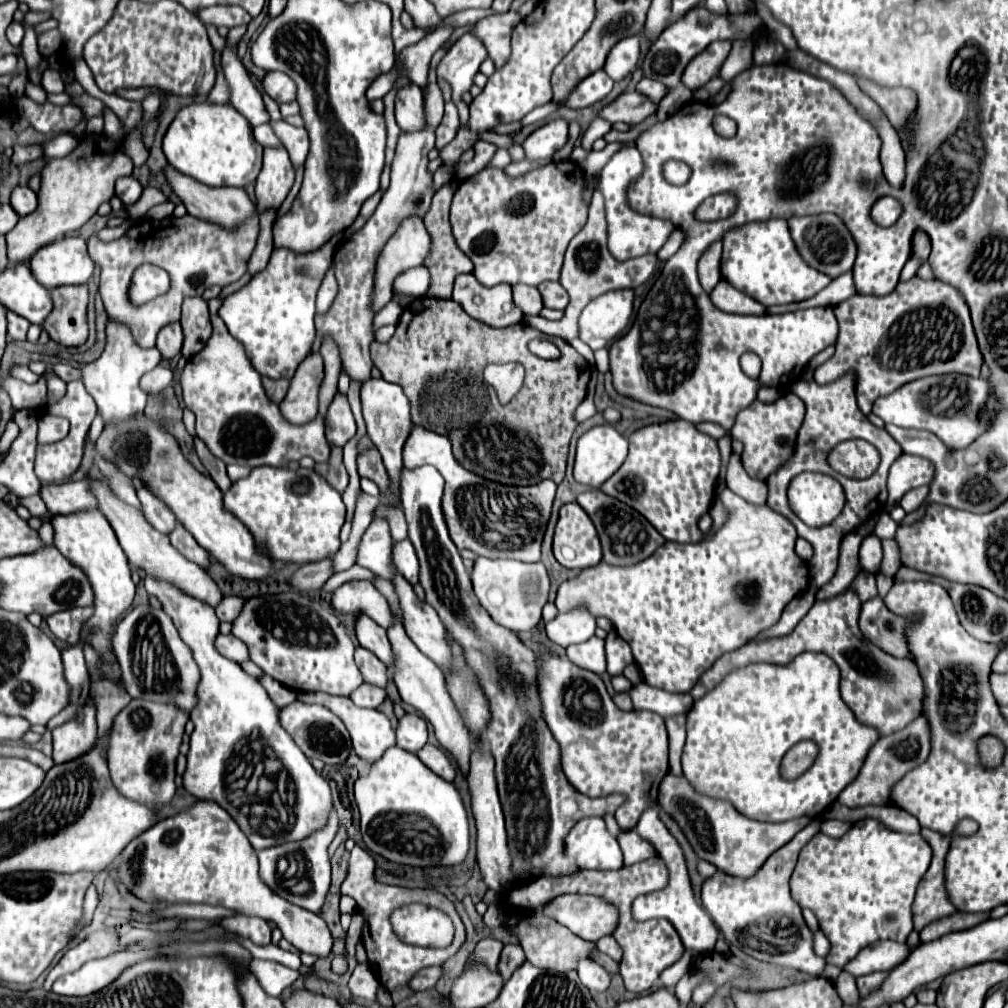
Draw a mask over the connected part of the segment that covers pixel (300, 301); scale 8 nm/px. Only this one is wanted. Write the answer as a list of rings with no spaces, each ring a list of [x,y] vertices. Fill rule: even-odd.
[[[336,234],[313,254],[293,254],[283,248],[275,250],[265,270],[257,272],[247,286],[223,300],[219,316],[229,334],[245,346],[247,358],[261,376],[293,378],[297,366],[307,358],[315,340],[315,296],[343,234]]]

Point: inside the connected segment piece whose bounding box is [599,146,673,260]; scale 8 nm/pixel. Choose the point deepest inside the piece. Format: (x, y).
(630, 235)

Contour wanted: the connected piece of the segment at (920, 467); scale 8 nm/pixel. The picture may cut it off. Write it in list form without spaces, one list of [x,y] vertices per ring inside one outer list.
[[[901,454],[891,470],[889,470],[889,506],[899,504],[899,500],[903,498],[903,494],[907,494],[913,488],[931,484],[931,478],[935,476],[935,466],[931,466],[931,462],[927,462],[925,458],[919,456],[907,456]]]

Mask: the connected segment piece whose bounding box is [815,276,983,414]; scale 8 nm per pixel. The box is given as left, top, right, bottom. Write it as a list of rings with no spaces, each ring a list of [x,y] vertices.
[[[915,276],[907,282],[899,282],[897,288],[887,296],[855,294],[845,302],[837,304],[833,312],[839,322],[839,338],[835,344],[835,354],[831,356],[831,360],[827,360],[823,366],[815,370],[815,382],[829,384],[833,380],[839,380],[847,372],[855,372],[855,380],[857,380],[855,396],[857,396],[857,406],[861,408],[863,414],[871,412],[871,406],[877,398],[887,396],[893,390],[917,378],[947,374],[947,372],[979,376],[983,356],[973,332],[969,308],[961,298],[961,294],[953,286],[947,286],[945,282],[923,280]]]

